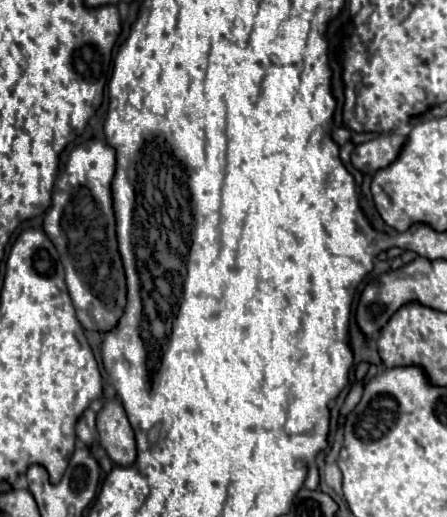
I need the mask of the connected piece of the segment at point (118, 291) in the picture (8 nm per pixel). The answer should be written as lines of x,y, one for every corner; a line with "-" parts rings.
88,140
76,146
54,184
52,206
42,224
46,236
54,242
60,254
60,262
64,264
66,286
70,296
74,296
80,324
86,330
98,330
102,334
116,328
126,308
126,274
118,252
112,180
114,150
110,150
106,142

